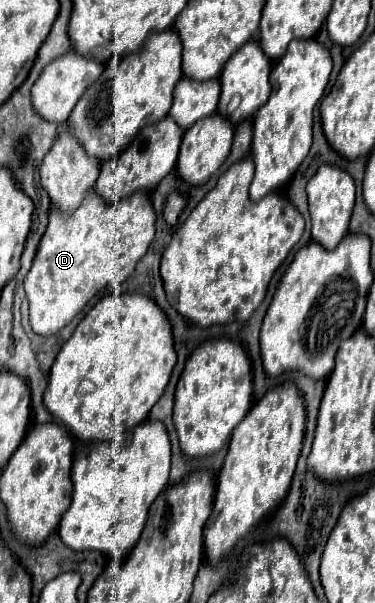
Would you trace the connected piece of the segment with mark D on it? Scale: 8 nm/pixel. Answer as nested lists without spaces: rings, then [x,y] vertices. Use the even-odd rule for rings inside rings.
[[[90,191],[72,215],[50,211],[46,233],[38,245],[32,269],[24,279],[34,333],[46,337],[58,333],[100,289],[124,283],[132,275],[136,263],[146,255],[148,245],[154,239],[154,225],[156,213],[144,191],[138,191],[112,207],[108,207],[96,191]]]

